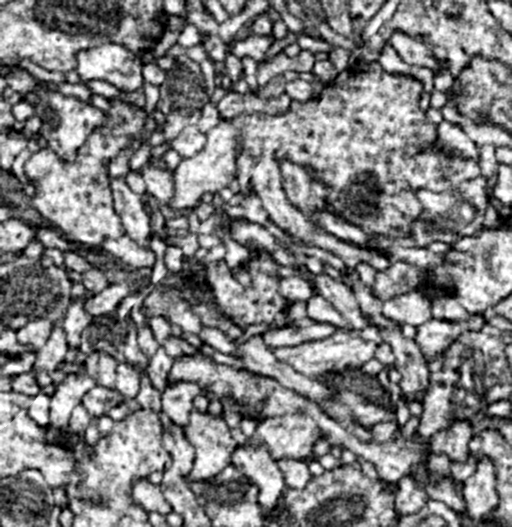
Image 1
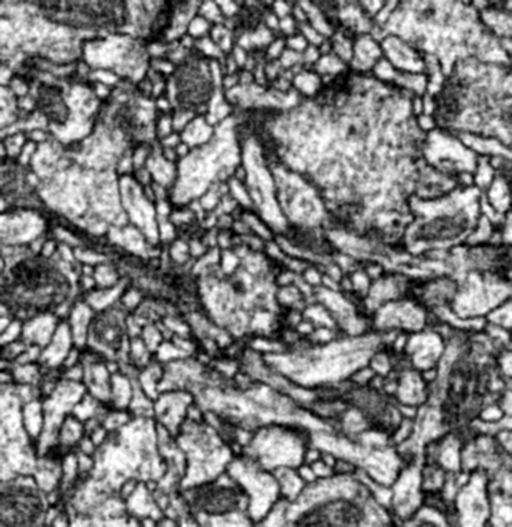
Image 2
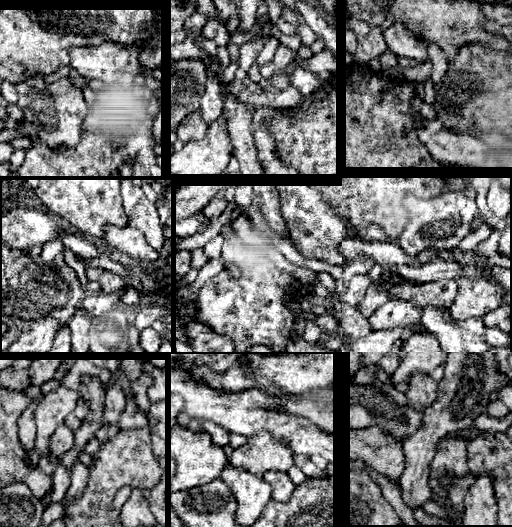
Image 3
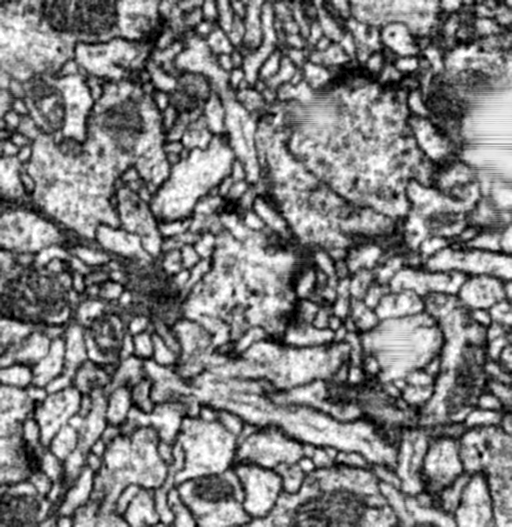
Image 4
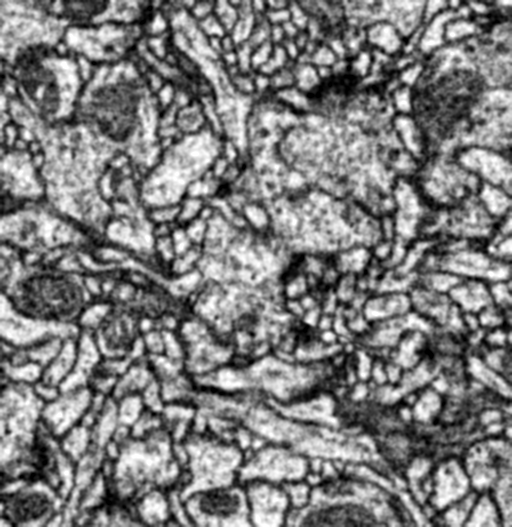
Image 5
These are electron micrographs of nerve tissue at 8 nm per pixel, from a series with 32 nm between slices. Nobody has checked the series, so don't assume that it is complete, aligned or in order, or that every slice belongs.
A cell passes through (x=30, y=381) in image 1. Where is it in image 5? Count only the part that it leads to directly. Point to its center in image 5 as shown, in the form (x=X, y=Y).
(x=30, y=373)

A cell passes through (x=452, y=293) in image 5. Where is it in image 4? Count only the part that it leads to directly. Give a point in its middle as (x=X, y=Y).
(x=481, y=292)

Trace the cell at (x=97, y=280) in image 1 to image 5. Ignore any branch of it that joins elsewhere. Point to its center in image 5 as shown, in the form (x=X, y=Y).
(x=125, y=291)

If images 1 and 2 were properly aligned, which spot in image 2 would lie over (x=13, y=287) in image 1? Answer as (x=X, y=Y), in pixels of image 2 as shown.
(x=20, y=279)

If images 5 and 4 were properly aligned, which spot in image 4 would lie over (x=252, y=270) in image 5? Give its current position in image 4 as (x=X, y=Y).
(x=264, y=268)

